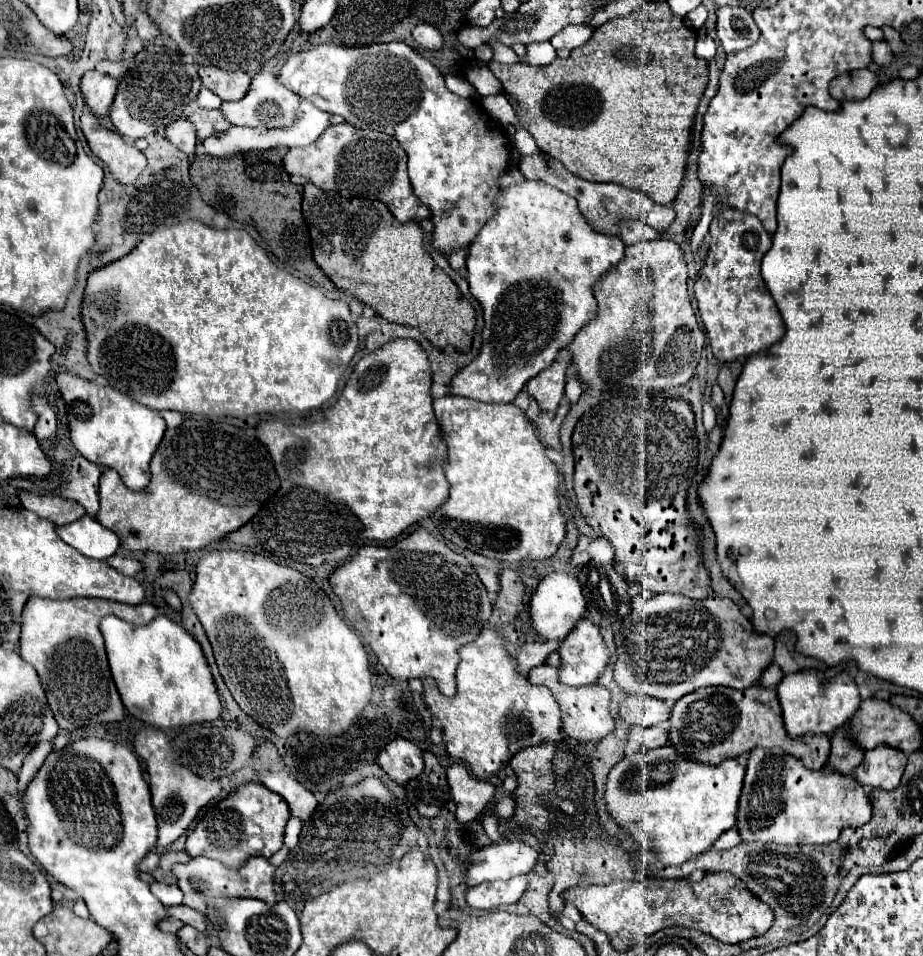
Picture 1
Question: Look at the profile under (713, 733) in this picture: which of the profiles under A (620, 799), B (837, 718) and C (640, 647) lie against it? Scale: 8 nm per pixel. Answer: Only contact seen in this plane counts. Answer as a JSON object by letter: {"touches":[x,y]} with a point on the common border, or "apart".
{"A":{"touches":[696,759]},"B":{"touches":[785,726]},"C":{"touches":[717,685]}}

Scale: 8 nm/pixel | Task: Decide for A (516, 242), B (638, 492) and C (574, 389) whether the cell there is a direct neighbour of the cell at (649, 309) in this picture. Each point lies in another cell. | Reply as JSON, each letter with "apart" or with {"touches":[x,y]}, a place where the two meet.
{"A":{"touches":[595,296]},"B":{"touches":[650,392]},"C":{"touches":[581,380]}}

